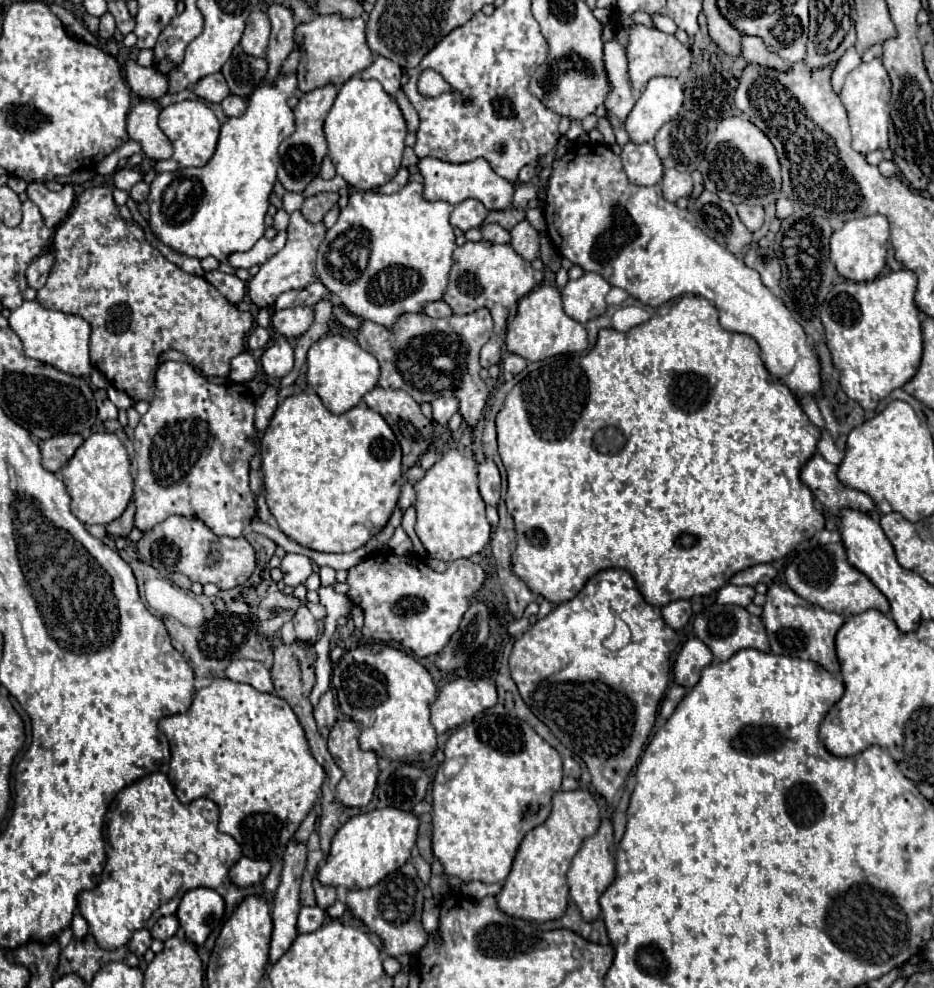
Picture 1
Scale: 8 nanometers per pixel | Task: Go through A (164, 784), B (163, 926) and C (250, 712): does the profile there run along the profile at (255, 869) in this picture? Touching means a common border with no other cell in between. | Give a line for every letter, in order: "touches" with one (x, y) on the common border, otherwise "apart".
A: touches (231, 867)
B: apart
C: touches (257, 859)

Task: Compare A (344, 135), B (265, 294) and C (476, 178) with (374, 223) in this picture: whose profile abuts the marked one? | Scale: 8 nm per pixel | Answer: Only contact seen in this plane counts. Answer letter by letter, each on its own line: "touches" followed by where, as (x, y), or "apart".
A: touches (364, 190)
B: touches (317, 254)
C: touches (433, 200)

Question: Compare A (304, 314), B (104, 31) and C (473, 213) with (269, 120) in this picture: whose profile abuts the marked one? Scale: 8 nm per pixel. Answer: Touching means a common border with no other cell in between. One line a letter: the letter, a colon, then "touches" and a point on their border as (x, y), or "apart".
A: apart
B: apart
C: apart

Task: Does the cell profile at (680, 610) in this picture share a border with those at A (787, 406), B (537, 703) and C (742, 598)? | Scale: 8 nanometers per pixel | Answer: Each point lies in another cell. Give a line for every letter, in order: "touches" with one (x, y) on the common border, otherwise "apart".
A: touches (676, 600)
B: touches (667, 623)
C: apart

